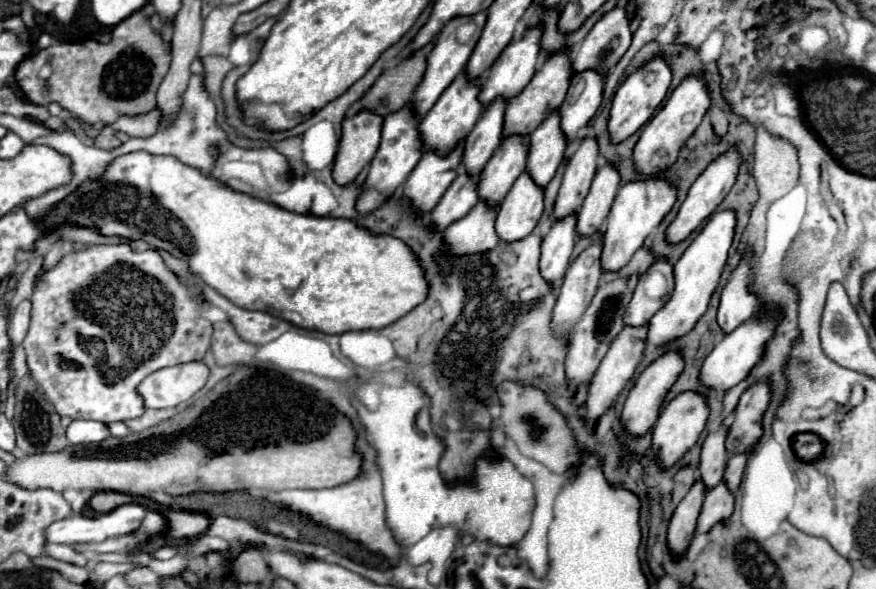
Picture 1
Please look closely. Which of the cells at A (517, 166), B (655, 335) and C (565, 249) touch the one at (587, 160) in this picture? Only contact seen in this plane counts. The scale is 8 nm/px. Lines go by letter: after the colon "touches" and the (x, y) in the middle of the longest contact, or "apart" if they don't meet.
A: apart
B: apart
C: touches (565, 215)

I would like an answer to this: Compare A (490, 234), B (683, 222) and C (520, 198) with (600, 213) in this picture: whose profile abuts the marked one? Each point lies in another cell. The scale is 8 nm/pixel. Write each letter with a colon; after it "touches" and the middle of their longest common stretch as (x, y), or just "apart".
A: apart
B: apart
C: apart

